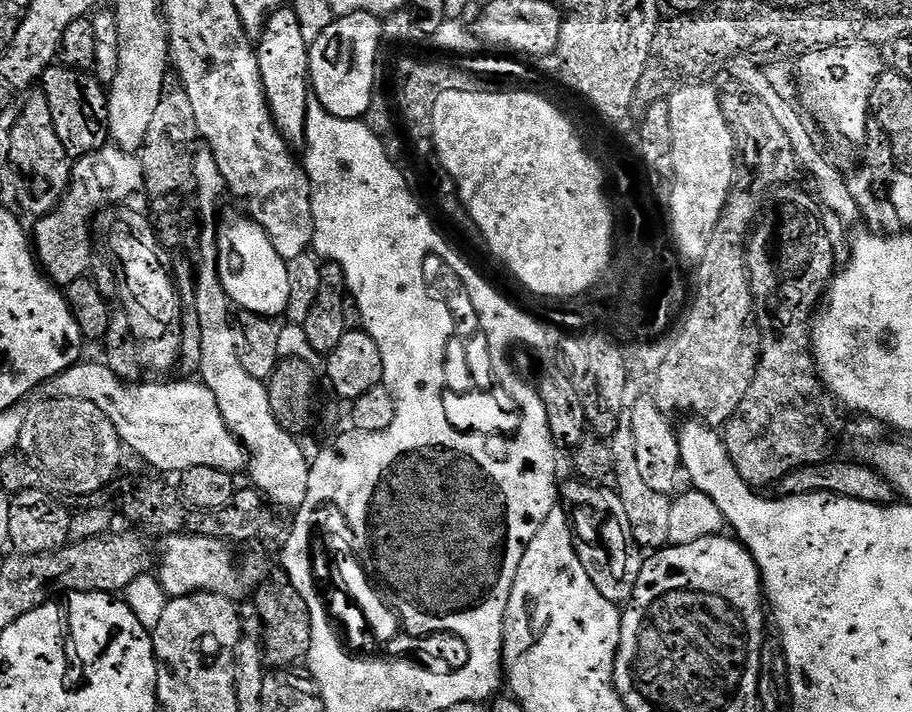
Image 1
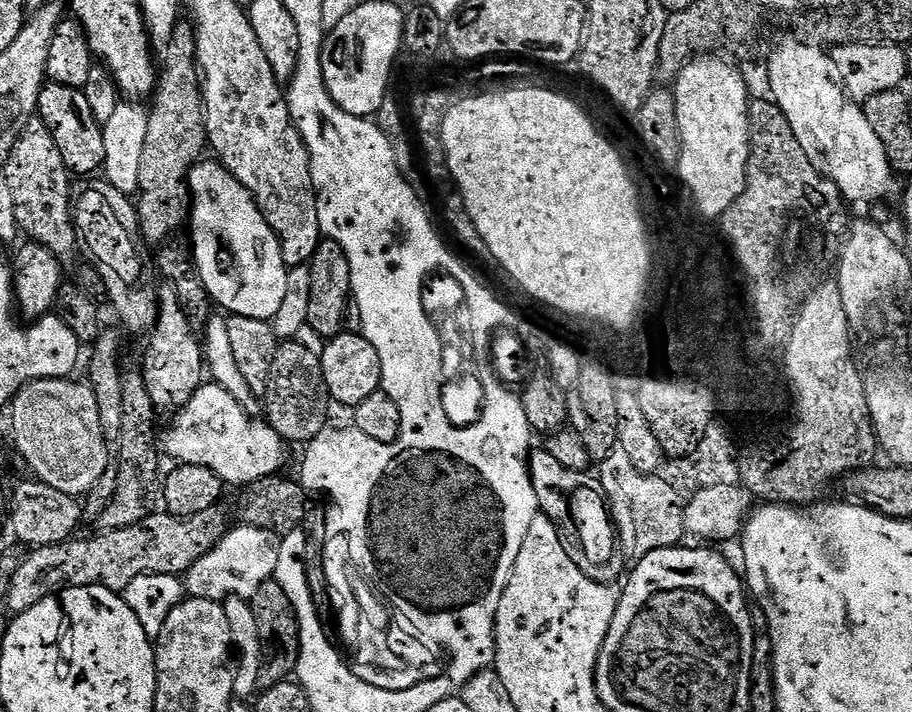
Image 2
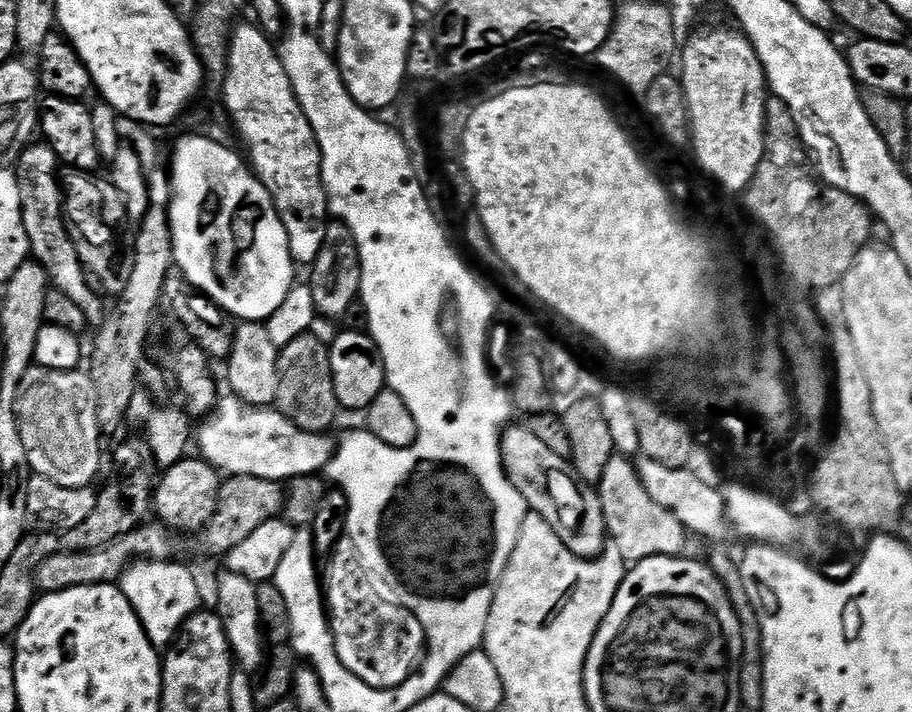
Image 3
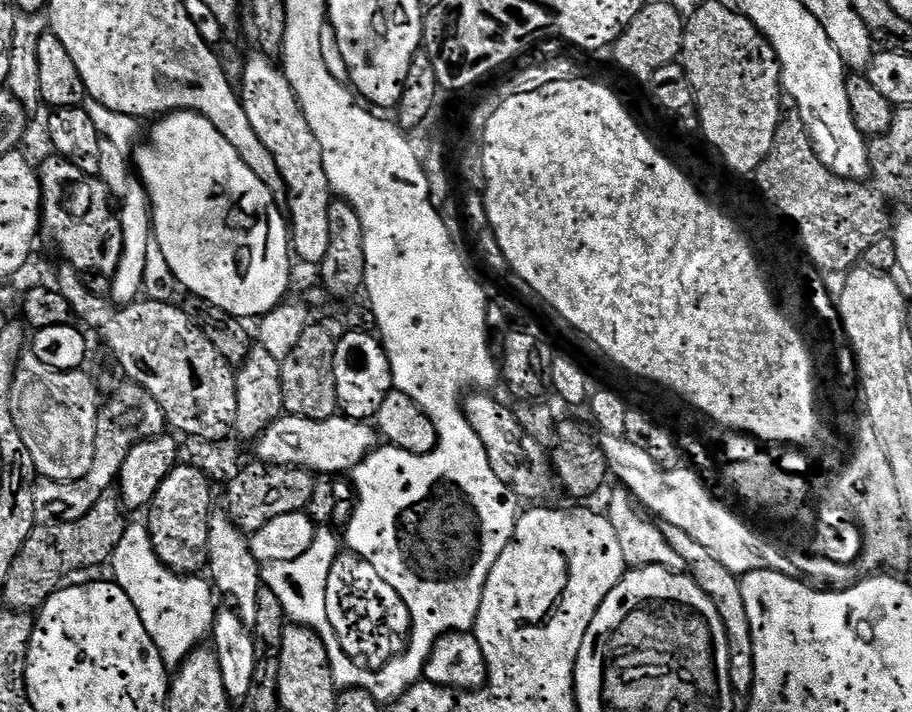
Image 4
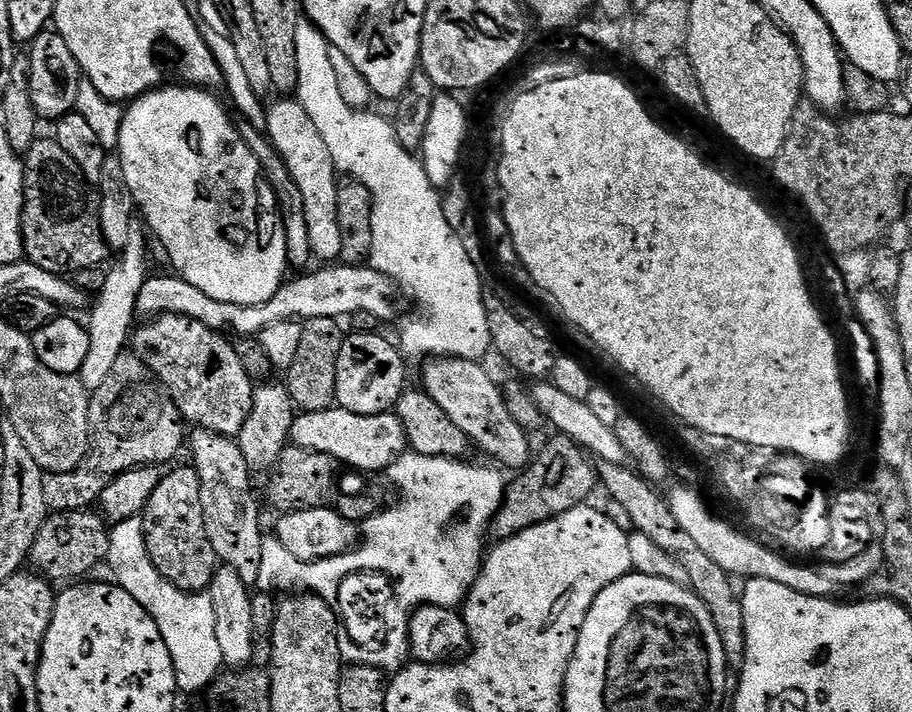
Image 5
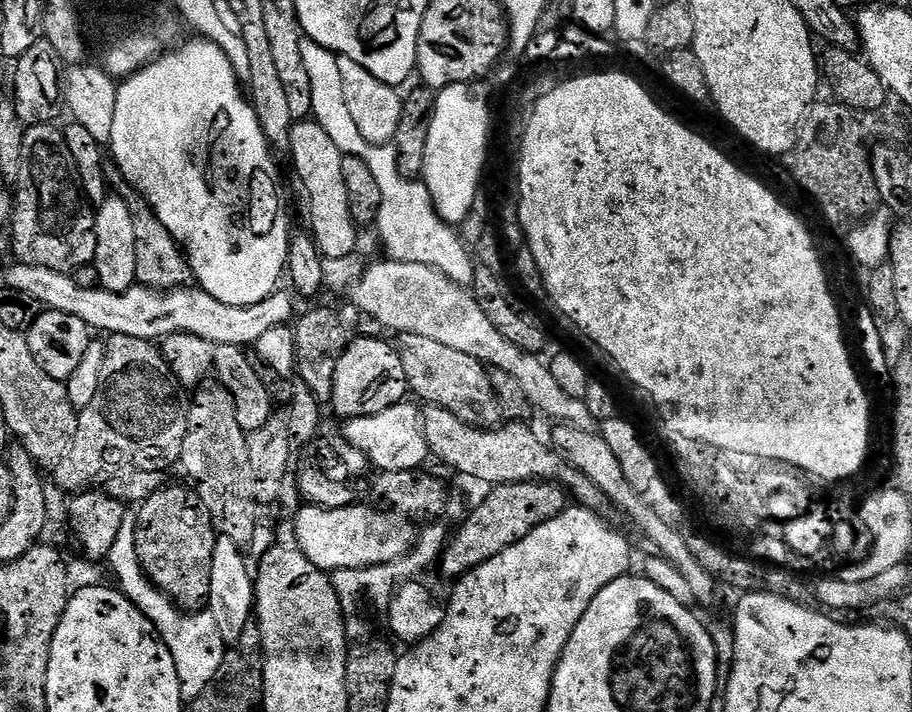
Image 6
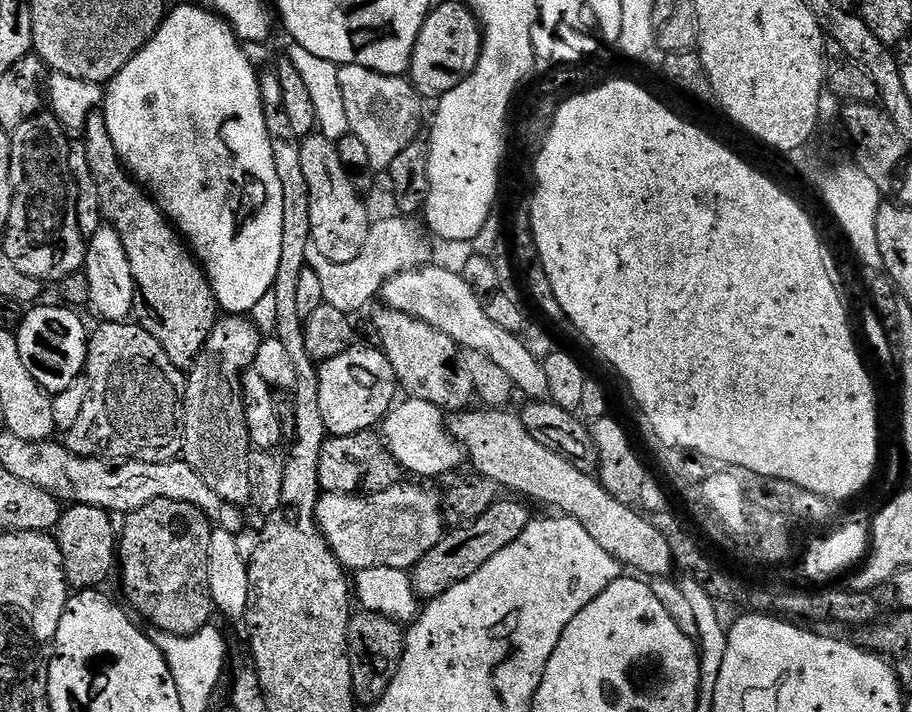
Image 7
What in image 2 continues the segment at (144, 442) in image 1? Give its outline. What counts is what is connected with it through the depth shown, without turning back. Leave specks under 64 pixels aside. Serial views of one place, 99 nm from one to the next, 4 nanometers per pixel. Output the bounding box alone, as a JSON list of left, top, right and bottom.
[162,382,286,486]

